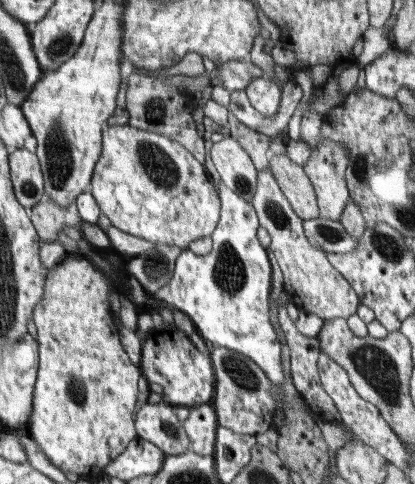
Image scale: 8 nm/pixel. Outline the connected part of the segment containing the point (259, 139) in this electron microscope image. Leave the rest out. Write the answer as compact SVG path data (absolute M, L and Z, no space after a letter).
M229 113L226 127L229 128L231 137L245 148L257 172L269 167L270 150L267 135L246 127L232 113Z

